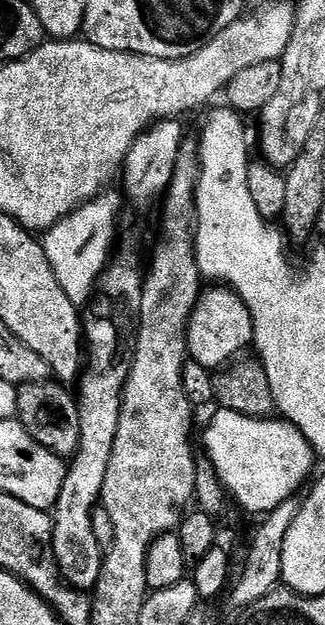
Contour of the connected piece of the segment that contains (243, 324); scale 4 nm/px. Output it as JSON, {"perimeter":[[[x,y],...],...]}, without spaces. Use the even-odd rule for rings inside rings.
{"perimeter":[[[214,284],[203,289],[196,308],[190,317],[186,337],[189,357],[206,370],[221,371],[235,361],[243,352],[254,346],[254,321],[240,296],[225,284]],[[242,350],[242,351],[241,351]]]}

